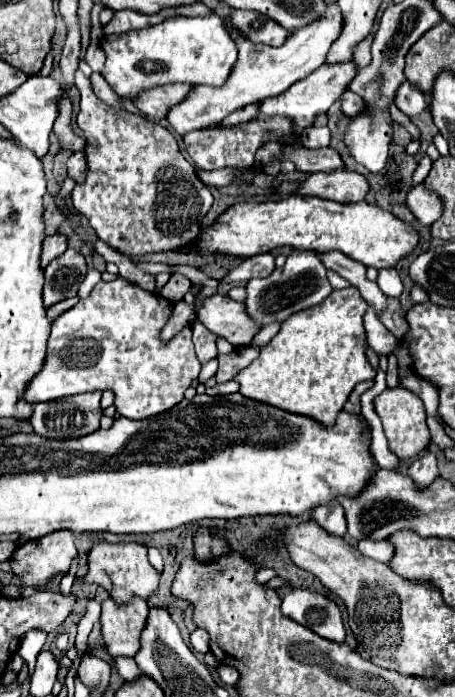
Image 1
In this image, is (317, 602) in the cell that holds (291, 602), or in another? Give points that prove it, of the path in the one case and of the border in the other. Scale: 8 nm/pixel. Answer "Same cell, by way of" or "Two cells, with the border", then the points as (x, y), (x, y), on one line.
Same cell, by way of (304, 597)

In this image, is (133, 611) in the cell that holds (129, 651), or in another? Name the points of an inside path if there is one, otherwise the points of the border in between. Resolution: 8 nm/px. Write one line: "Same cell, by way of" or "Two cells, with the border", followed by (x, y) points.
Same cell, by way of (131, 630)

